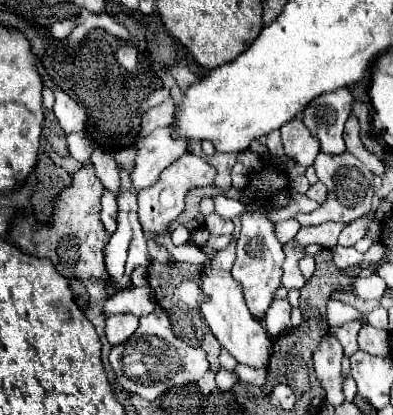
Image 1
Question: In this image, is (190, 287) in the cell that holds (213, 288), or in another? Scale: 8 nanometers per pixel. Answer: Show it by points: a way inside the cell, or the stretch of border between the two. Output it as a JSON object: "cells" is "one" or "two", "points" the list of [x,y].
{"cells":"two","points":[[204,268],[201,275],[203,299],[201,299],[199,309],[204,320],[208,323],[208,328],[211,328],[215,339],[219,341],[222,349]]}

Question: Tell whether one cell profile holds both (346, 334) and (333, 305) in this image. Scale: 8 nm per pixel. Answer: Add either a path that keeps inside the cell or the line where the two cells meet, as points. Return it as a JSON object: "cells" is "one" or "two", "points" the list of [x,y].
{"cells":"two","points":[[331,331],[341,327],[341,325],[349,324],[351,321],[360,321],[365,323]]}

